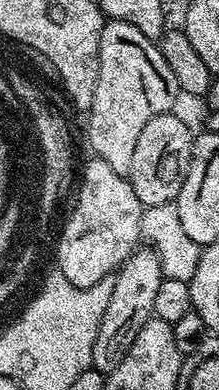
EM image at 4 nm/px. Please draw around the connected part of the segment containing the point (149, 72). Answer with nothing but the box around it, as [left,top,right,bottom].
[87,21,179,175]

